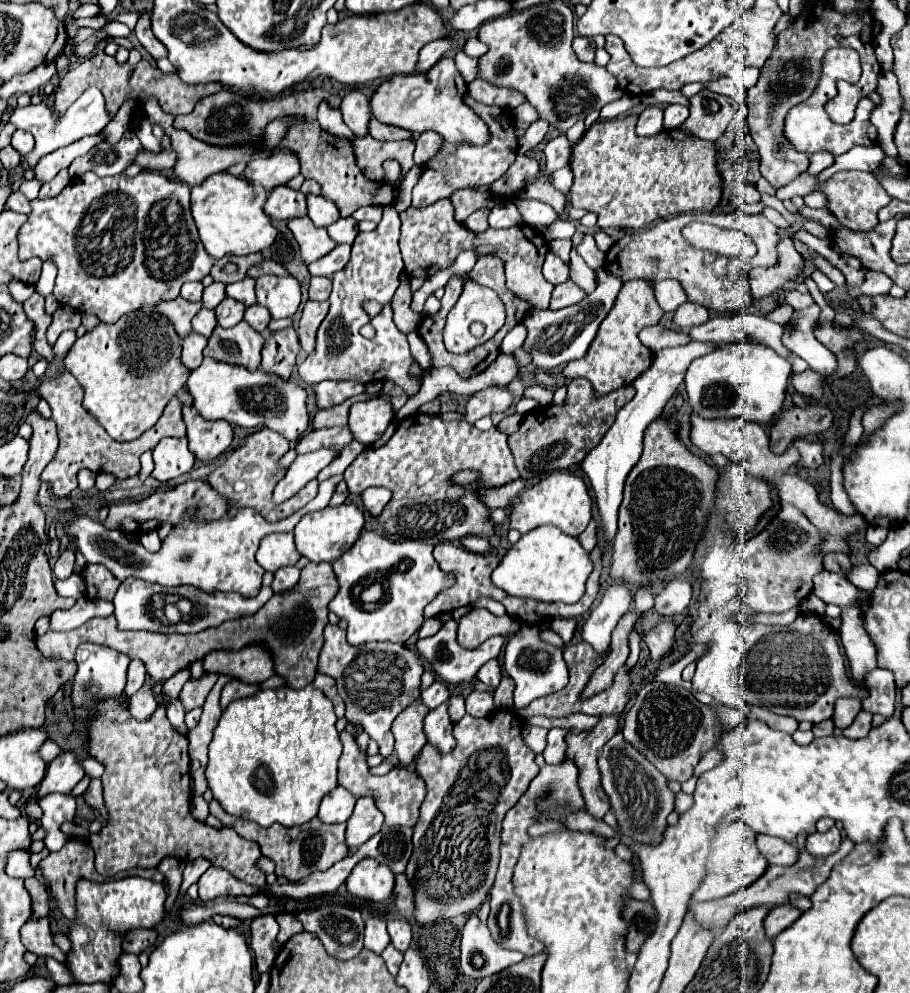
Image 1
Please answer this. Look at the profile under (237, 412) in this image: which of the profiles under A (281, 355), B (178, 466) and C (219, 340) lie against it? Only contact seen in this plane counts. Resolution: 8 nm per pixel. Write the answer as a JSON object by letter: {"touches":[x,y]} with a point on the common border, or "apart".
{"A":{"touches":[273,374]},"B":"apart","C":{"touches":[231,364]}}

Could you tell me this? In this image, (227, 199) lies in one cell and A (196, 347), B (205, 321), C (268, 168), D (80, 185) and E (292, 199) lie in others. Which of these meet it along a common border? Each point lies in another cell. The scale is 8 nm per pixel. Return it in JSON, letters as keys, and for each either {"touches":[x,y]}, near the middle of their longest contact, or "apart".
{"A":"apart","B":"apart","C":{"touches":[256,183]},"D":{"touches":[197,229]},"E":{"touches":[264,210]}}

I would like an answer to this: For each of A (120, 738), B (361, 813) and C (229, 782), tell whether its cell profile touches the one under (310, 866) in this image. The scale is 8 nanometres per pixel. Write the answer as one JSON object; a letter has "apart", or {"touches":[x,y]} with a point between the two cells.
{"A":{"touches":[244,837]},"B":{"touches":[345,838]},"C":{"touches":[258,823]}}

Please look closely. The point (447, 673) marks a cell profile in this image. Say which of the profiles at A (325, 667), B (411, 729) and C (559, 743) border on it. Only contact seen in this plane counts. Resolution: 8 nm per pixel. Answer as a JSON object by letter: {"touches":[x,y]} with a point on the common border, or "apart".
{"A":{"touches":[421,658]},"B":"apart","C":"apart"}

